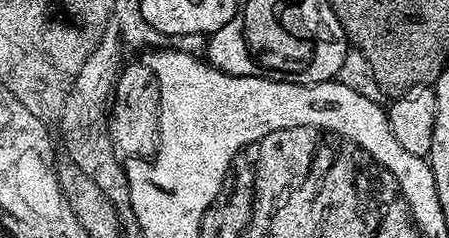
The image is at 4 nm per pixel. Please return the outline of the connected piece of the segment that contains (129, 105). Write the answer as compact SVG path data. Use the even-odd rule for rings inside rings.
M128 63L117 77L109 113L109 135L114 147L126 157L149 158L156 153L160 114L157 77L148 63ZM125 153L125 154L124 154Z

